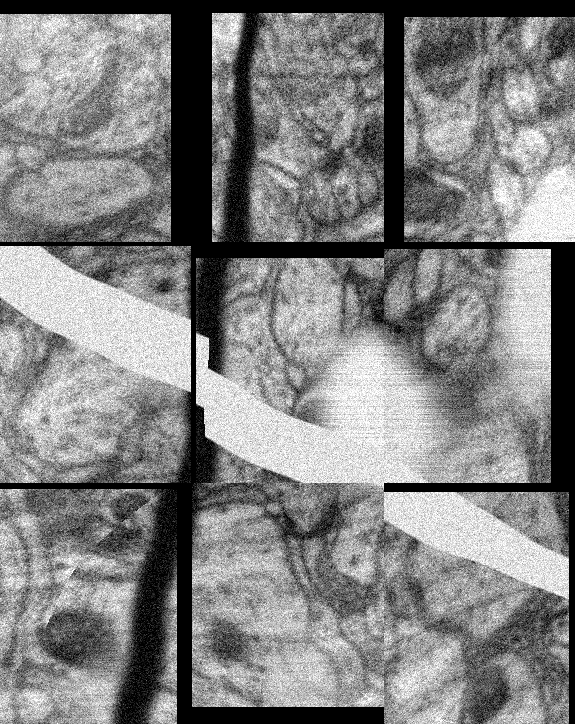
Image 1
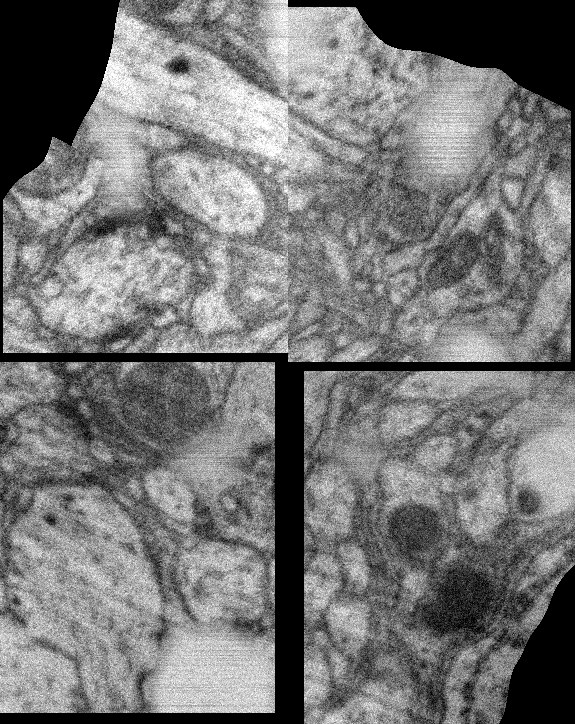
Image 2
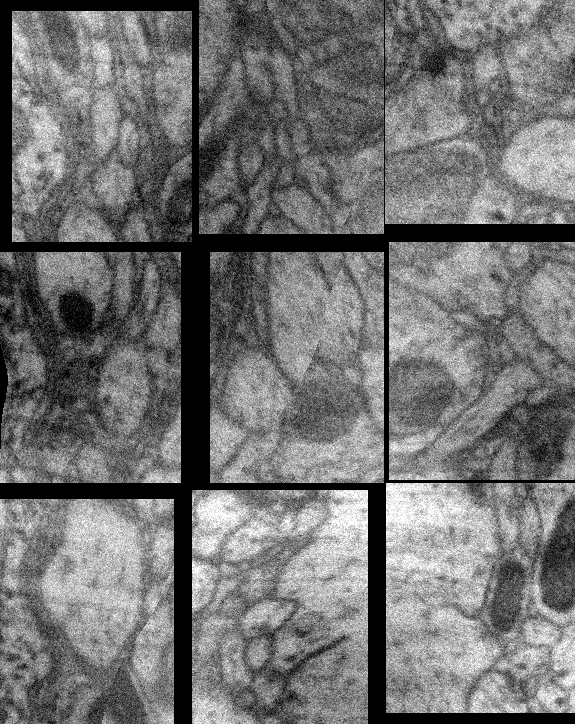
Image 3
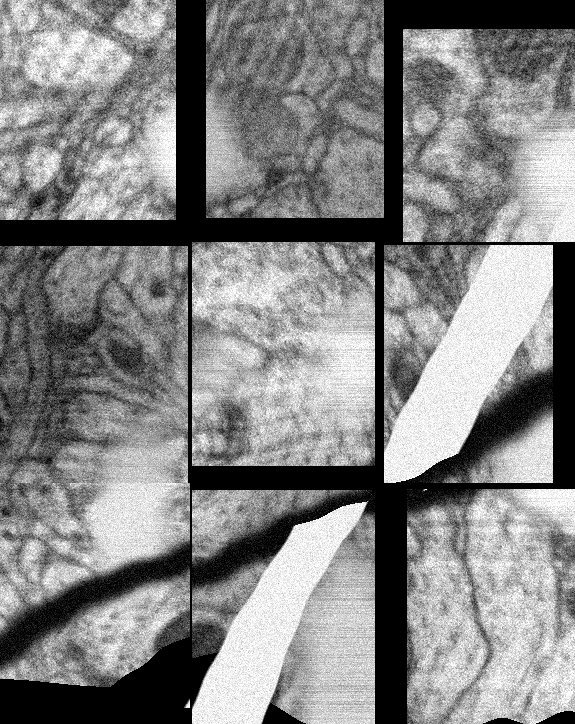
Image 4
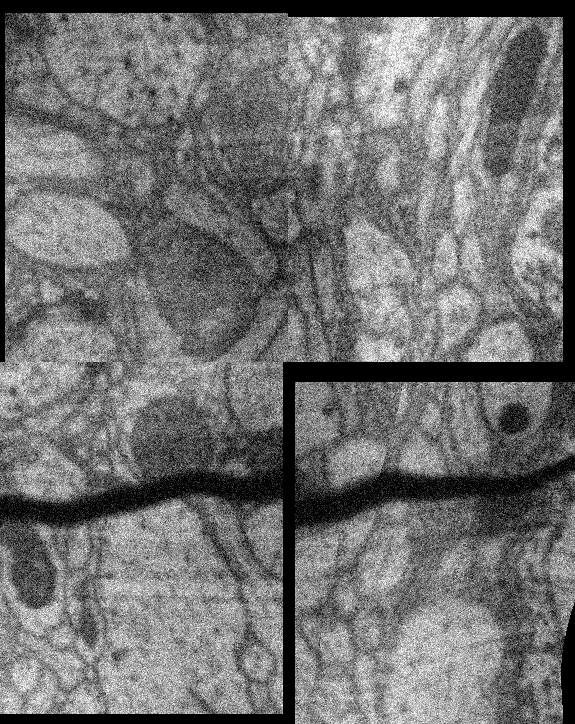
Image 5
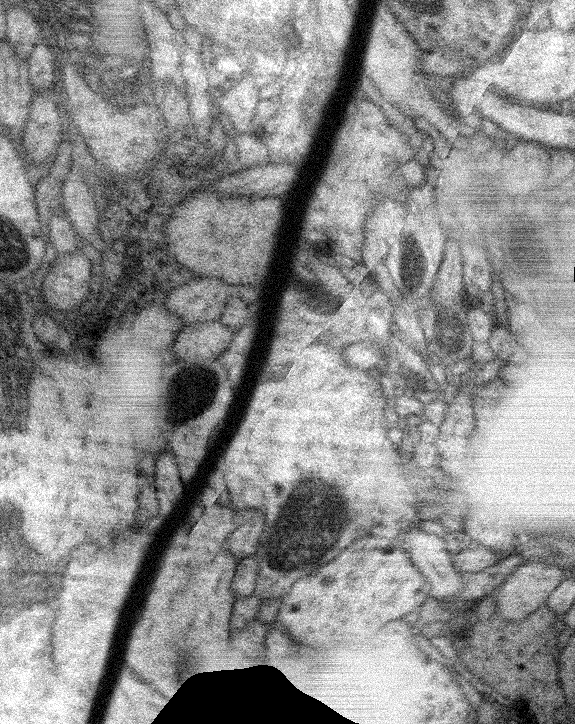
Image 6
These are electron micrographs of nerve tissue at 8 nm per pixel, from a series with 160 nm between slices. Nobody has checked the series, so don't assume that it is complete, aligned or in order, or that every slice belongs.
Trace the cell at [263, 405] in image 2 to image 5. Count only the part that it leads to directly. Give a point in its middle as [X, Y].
[276, 379]

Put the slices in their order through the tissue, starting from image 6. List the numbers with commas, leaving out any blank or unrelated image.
6, 4, 1, 3, 5, 2

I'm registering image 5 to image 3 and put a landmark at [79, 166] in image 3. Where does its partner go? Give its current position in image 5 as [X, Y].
[499, 262]

